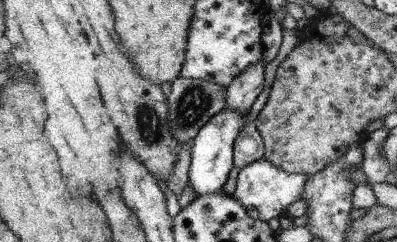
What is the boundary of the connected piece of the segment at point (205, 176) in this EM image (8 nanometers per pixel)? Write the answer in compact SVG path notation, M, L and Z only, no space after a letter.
M224 107L208 119L192 140L189 181L197 196L220 191L233 167L233 144L245 125L248 114Z

